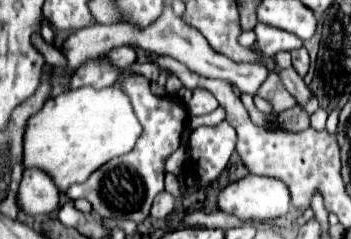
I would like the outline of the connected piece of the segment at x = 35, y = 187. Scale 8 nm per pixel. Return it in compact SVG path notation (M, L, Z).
M30 168L24 170L24 178L16 194L16 204L28 216L52 214L58 210L60 192L46 172Z

